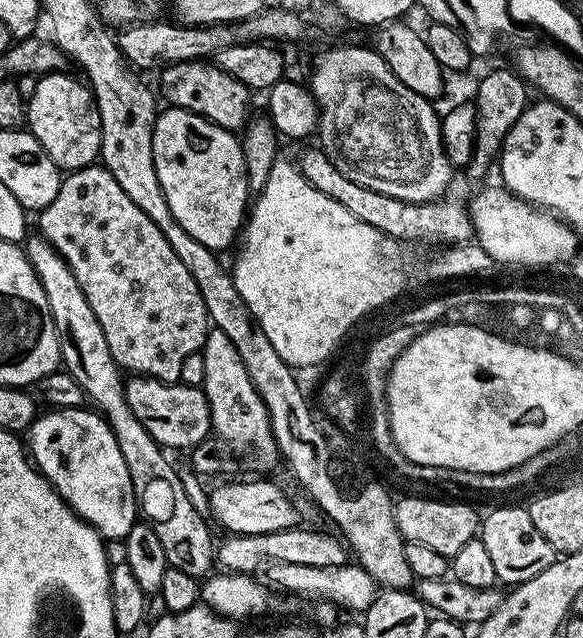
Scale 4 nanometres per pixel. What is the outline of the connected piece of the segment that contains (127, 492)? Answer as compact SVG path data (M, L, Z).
M89 407L46 410L28 429L28 455L33 467L64 498L71 510L106 540L125 540L139 519L132 478L110 425Z

